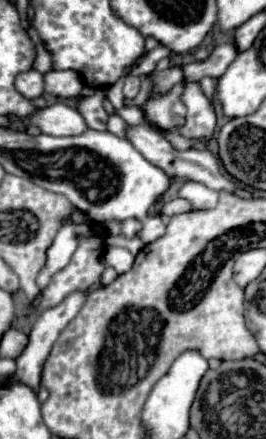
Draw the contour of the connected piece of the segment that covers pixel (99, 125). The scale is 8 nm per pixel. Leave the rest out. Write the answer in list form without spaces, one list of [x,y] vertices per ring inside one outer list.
[[[96,90],[96,94],[90,96],[90,98],[86,98],[86,96],[78,98],[76,110],[84,116],[84,122],[92,130],[106,130],[108,114],[106,114],[106,110],[102,106],[102,98],[104,96],[106,96],[106,90]]]

